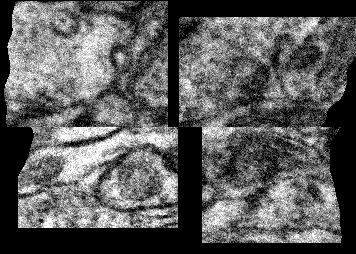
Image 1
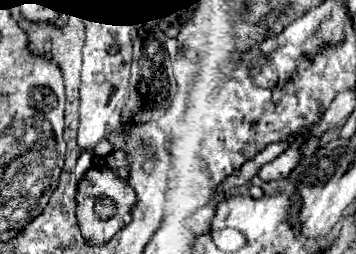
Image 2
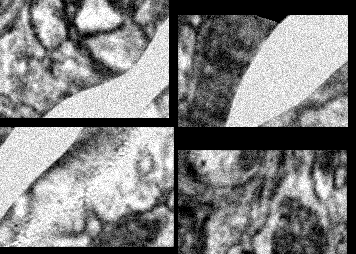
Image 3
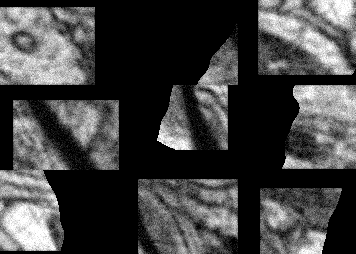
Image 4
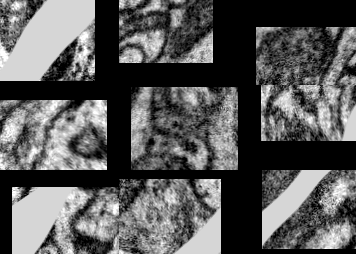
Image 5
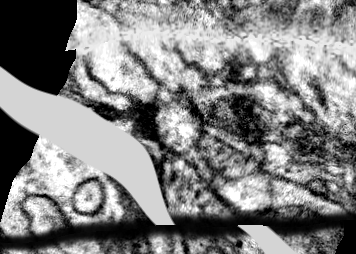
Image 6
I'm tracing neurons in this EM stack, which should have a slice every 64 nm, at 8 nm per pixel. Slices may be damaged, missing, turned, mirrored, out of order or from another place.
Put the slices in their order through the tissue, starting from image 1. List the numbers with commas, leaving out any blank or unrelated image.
1, 2, 6, 5, 3, 4

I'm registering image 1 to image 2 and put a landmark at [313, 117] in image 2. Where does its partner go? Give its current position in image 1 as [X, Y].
[208, 21]

